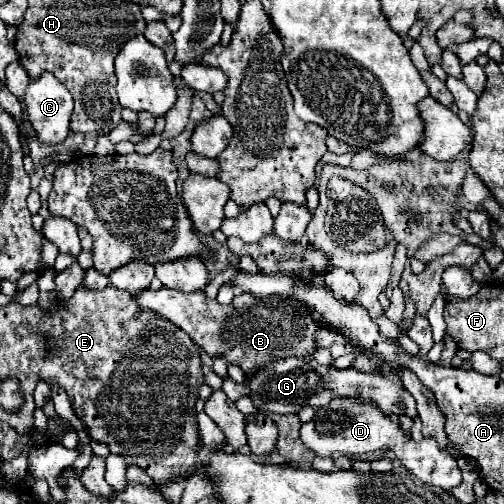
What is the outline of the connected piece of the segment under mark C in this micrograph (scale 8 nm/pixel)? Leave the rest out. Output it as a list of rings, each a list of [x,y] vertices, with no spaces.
[[[44,72],[40,80],[28,82],[24,108],[40,142],[62,144],[66,140],[74,102],[68,88],[56,76]]]

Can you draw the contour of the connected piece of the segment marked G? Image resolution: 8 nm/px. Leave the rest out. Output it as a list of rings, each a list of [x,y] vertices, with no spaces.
[[[276,360],[266,370],[260,370],[256,378],[246,380],[246,386],[252,390],[252,402],[260,412],[276,412],[276,414],[298,414],[300,408],[306,404],[312,408],[328,406],[332,398],[348,396],[348,392],[354,392],[354,396],[360,396],[366,404],[376,404],[386,416],[400,418],[402,414],[416,418],[416,402],[412,394],[408,394],[400,380],[388,380],[378,372],[358,372],[356,368],[324,368],[316,360]]]

